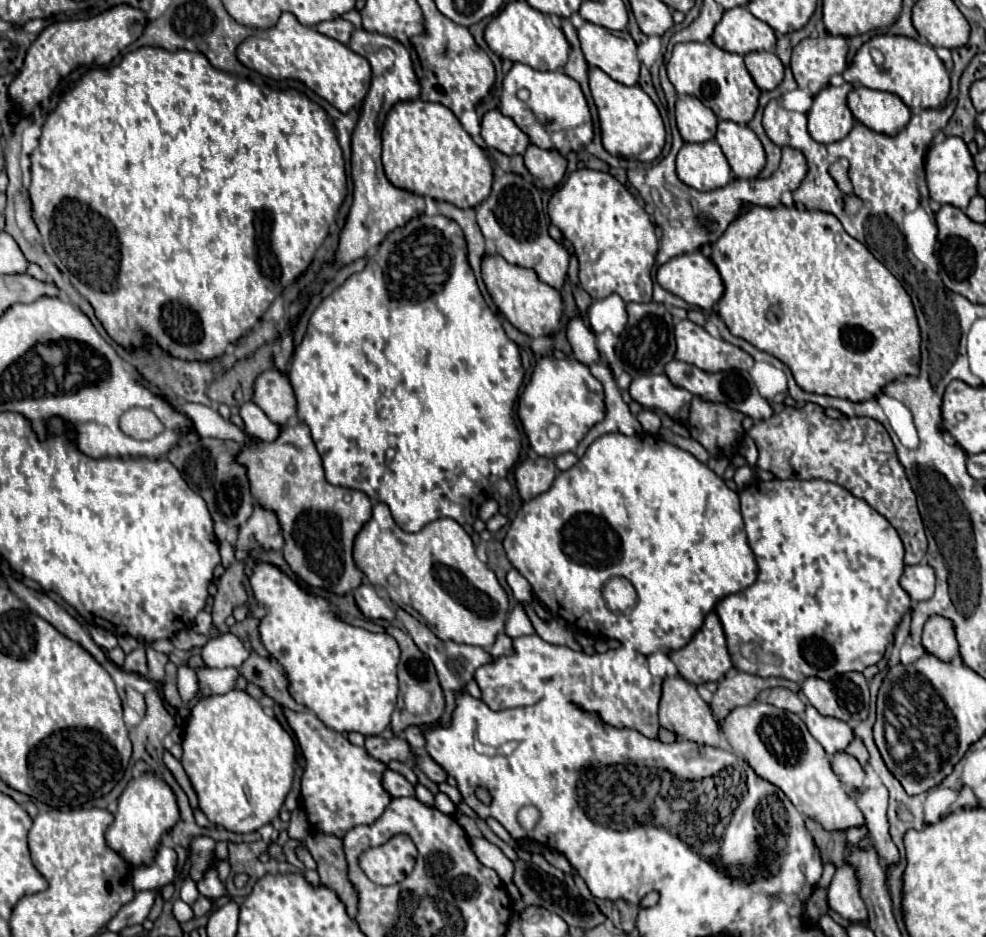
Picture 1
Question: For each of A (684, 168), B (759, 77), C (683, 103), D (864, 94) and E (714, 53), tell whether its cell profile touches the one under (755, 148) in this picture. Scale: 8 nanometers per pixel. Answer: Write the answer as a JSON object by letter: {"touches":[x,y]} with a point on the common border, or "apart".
{"A":{"touches":[725,157]},"B":"apart","C":{"touches":[716,129]},"D":"apart","E":{"touches":[733,121]}}

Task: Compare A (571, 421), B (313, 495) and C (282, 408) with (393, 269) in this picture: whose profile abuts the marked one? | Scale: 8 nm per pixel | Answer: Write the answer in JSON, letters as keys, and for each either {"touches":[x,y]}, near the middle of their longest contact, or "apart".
{"A":{"touches":[515,410]},"B":{"touches":[324,471]},"C":{"touches":[293,395]}}

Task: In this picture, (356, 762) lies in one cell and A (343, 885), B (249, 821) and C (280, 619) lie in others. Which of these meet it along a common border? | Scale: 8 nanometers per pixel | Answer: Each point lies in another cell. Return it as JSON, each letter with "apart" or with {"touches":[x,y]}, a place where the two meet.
{"A":{"touches":[327,833]},"B":{"touches":[296,744]},"C":{"touches":[323,723]}}

